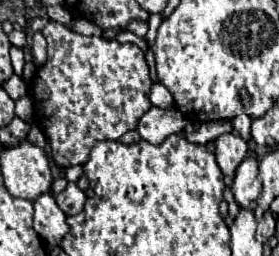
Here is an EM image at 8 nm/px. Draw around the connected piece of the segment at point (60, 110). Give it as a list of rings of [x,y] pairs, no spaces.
[[[52,20],[42,28],[42,34],[48,42],[48,60],[38,66],[34,78],[30,80],[36,124],[46,134],[52,148],[52,158],[58,168],[84,166],[96,142],[118,140],[122,134],[136,130],[140,118],[152,108],[150,68],[144,58],[144,50],[136,44],[118,44],[100,36],[82,36]]]

